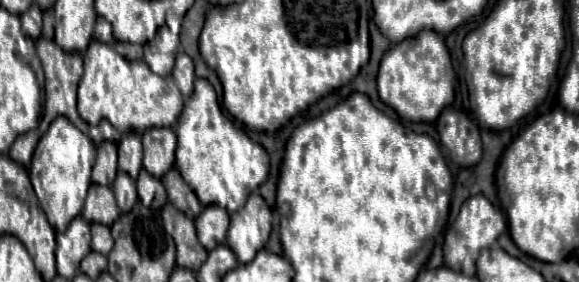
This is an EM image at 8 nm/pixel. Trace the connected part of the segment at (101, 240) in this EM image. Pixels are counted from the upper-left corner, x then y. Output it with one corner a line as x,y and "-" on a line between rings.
92,224
92,250
100,254
108,254
114,246
114,240
110,236
110,228
102,224

